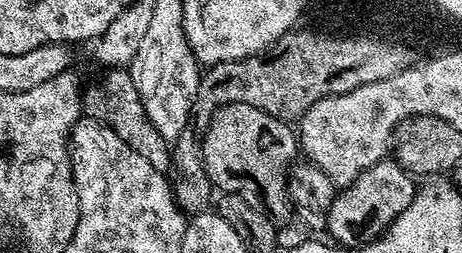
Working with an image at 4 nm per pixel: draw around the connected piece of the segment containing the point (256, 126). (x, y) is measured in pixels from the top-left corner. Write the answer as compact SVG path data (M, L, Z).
M247 102L225 104L214 114L209 125L201 136L201 165L205 167L205 175L213 183L214 189L222 193L239 194L247 206L255 206L260 212L269 215L270 220L281 222L286 219L285 211L290 211L287 177L291 165L299 152L299 140L288 123L277 120L271 114L251 106Z

